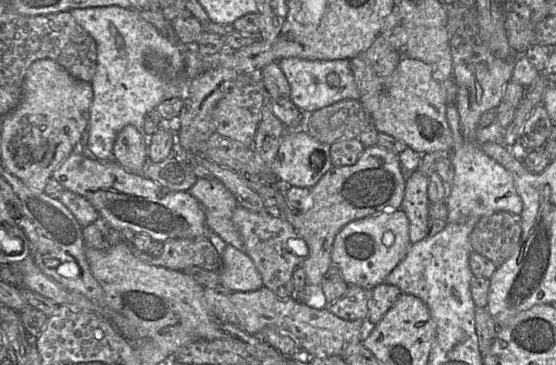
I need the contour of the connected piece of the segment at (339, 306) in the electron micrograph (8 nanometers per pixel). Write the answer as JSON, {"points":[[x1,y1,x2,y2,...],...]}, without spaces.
{"points":[[349,285,345,294,330,303,327,309,341,319,354,321,365,320,369,312,369,300,373,288]]}

